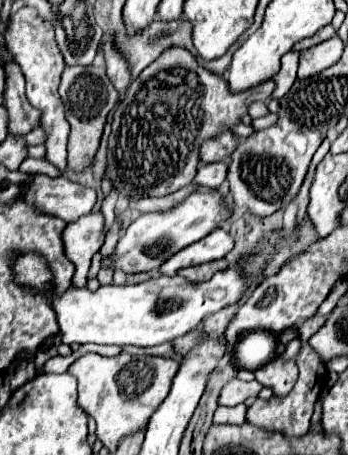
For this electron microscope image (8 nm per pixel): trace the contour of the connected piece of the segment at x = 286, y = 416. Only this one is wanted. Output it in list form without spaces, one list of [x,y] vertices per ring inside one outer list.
[[[315,315],[307,321],[303,321],[301,329],[299,329],[299,337],[301,337],[301,349],[295,357],[297,361],[297,367],[299,367],[299,379],[293,387],[293,391],[287,395],[287,397],[271,397],[269,401],[263,401],[263,399],[257,399],[249,411],[247,411],[247,421],[251,425],[257,425],[257,427],[263,427],[263,429],[271,429],[271,431],[281,431],[283,435],[287,437],[299,437],[299,435],[305,435],[309,431],[309,419],[313,415],[313,405],[319,397],[319,393],[323,391],[325,387],[325,381],[327,381],[327,367],[325,363],[319,359],[319,353],[317,351],[311,351],[309,347],[309,337],[315,335],[315,331],[319,331],[319,327],[323,327],[323,323],[327,321],[325,315]]]

